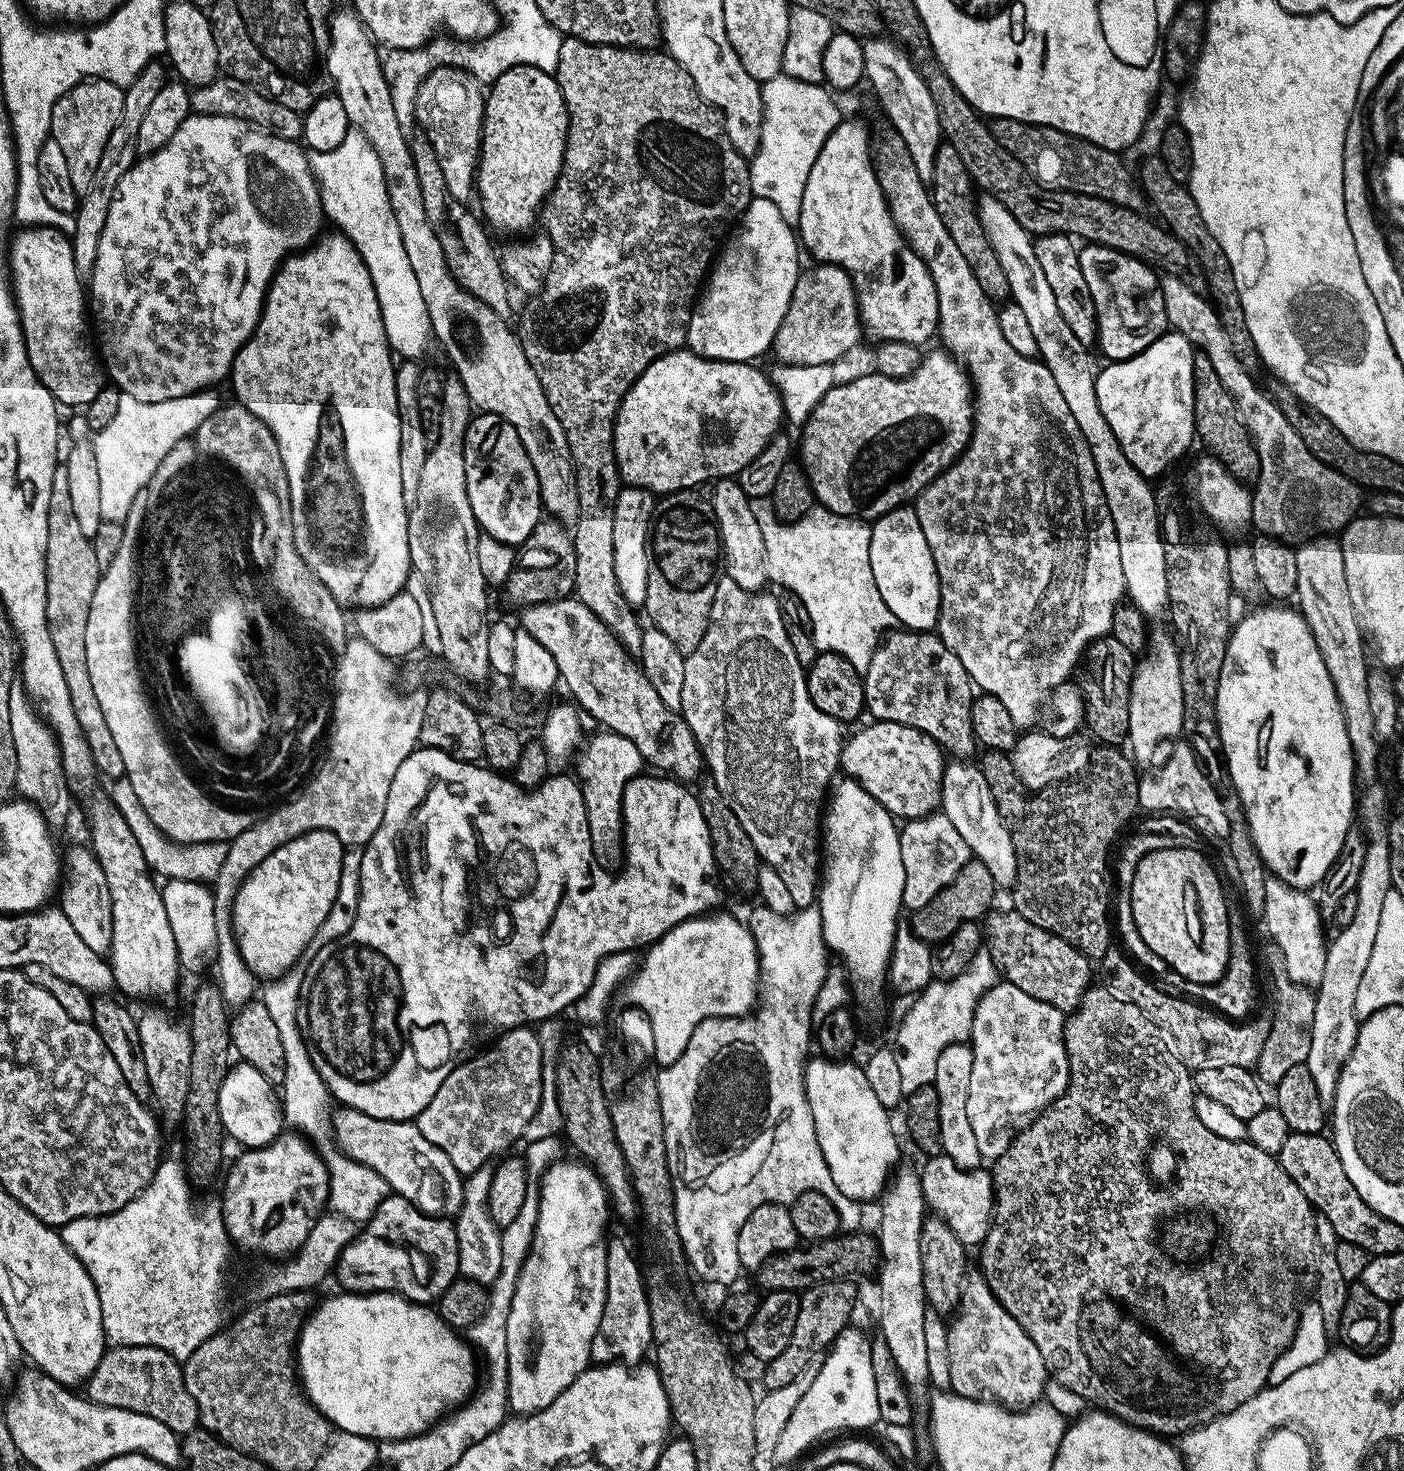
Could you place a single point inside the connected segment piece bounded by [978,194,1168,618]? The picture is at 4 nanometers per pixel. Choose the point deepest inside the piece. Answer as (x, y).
(1134, 507)

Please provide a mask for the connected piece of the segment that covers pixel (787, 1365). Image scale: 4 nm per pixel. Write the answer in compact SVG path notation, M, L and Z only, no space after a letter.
M848 1278L827 1280L824 1284L815 1284L800 1296L798 1318L794 1323L793 1337L790 1338L789 1345L778 1358L763 1365L765 1389L786 1386L789 1382L794 1382L794 1378L798 1378L798 1374L806 1370L810 1361L831 1348L839 1332L850 1324L848 1315L856 1304L856 1288L852 1283L853 1281Z

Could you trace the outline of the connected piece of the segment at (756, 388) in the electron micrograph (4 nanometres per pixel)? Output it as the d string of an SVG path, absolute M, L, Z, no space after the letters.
M691 350L668 352L662 358L652 360L650 366L646 366L644 373L637 378L634 386L630 386L630 390L622 398L616 415L614 450L616 451L616 464L620 467L621 481L634 488L645 488L653 494L667 494L696 490L701 487L699 484L706 483L707 485L709 482L739 477L743 468L750 466L750 462L754 462L754 458L758 458L758 454L766 450L768 443L781 431L780 423L783 425L786 420L784 404L780 400L778 390L772 385L769 373L759 372L756 366L755 363L739 360L708 360L705 356L699 356Z

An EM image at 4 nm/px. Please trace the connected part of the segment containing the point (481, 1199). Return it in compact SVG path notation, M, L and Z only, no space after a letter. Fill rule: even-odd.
M485 1166L476 1172L467 1173L464 1180L464 1197L460 1211L454 1217L456 1241L458 1242L459 1275L465 1280L473 1280L485 1286L491 1286L494 1278L498 1278L498 1270L502 1270L502 1238L500 1227L488 1212L490 1198L490 1182L493 1169Z

